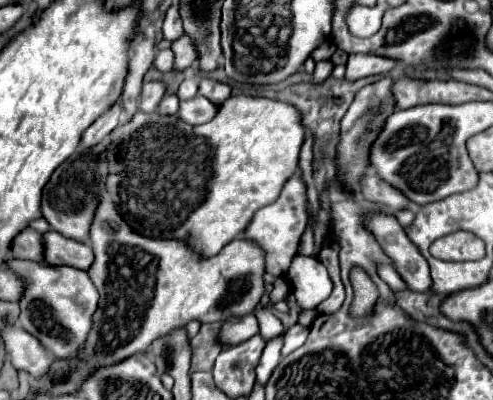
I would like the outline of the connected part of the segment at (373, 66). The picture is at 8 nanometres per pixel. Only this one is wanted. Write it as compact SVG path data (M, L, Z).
M351 54L347 60L347 80L357 80L363 76L373 76L373 74L385 74L389 72L397 62L385 56L377 54Z

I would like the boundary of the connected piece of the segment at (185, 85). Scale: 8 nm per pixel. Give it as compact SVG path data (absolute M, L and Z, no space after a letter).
M183 80L179 86L179 100L191 100L197 94L197 82L195 80Z

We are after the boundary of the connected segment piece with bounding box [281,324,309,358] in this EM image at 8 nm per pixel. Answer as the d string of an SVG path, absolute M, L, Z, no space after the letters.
M299 324L289 326L289 328L285 330L285 344L283 344L281 356L285 358L285 356L289 356L293 350L297 350L297 348L305 342L307 332L309 332L309 328L299 328Z

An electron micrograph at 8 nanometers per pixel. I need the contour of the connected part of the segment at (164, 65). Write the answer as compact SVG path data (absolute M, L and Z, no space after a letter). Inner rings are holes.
M161 50L153 60L153 68L157 68L159 72L169 72L171 64L173 64L173 52L171 50Z

